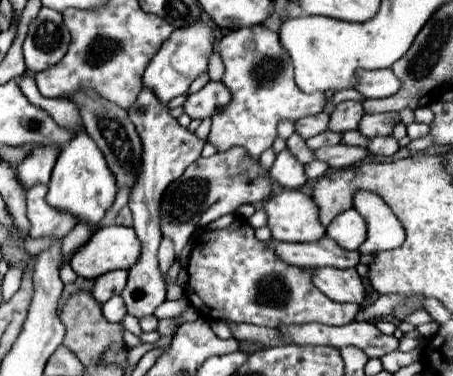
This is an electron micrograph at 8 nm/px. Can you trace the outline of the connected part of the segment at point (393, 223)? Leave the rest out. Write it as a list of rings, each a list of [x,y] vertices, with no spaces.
[[[358,191],[354,195],[354,209],[362,213],[368,223],[368,239],[364,241],[364,245],[360,245],[360,253],[390,251],[404,243],[406,233],[402,223],[378,195]]]

